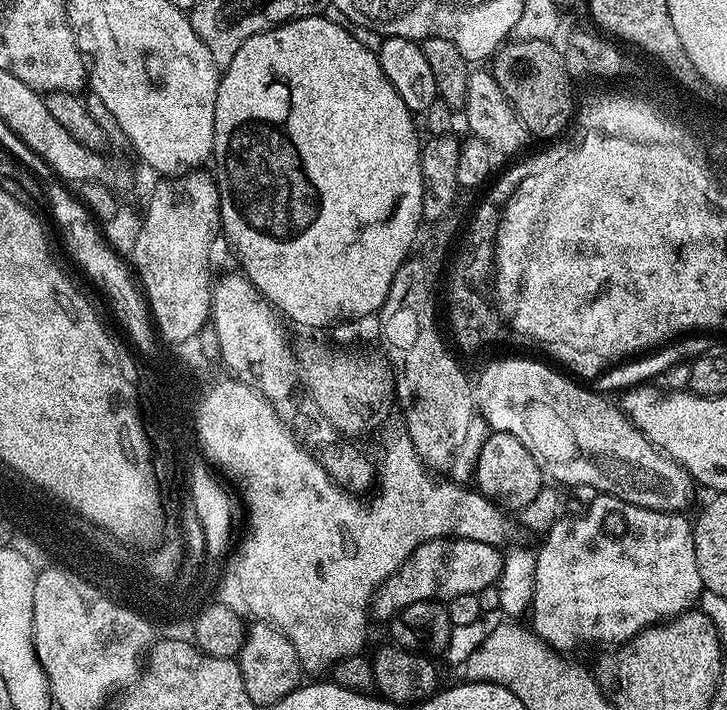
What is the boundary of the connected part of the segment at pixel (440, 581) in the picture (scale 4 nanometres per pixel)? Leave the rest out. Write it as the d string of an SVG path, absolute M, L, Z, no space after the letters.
M431 540L410 558L394 575L386 578L386 582L372 597L371 615L381 622L387 622L398 610L406 606L414 606L414 602L434 600L447 602L458 594L479 594L483 588L490 588L500 579L502 552L495 544L474 542L473 540Z

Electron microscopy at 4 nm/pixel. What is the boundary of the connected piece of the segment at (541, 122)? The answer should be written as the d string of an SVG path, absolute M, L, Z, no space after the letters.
M518 39L501 43L491 57L490 71L493 78L498 82L502 94L508 99L512 111L516 112L520 121L527 126L533 137L552 136L551 138L556 138L561 135L559 132L564 127L566 127L565 129L569 127L574 116L574 105L572 106L572 87L574 87L574 84L564 69L563 58L555 43L547 40Z

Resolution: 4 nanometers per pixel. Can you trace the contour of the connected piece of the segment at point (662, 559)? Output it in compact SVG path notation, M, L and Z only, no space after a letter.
M626 502L626 512L622 510L622 518L626 520L630 534L626 536L624 544L628 546L630 556L622 558L614 558L614 560L596 560L596 566L590 564L574 564L570 558L572 556L560 556L560 548L558 542L552 542L552 535L548 532L543 533L540 540L540 548L535 549L536 569L534 570L534 594L532 595L532 606L530 609L530 627L537 638L543 644L548 644L554 651L561 654L569 654L575 650L579 644L612 644L608 646L624 646L628 641L633 640L642 630L652 627L653 624L659 624L666 620L671 620L674 616L681 616L683 612L689 611L693 607L692 604L699 598L700 592L705 591L702 578L698 574L698 558L694 554L694 534L692 533L692 524L687 520L687 515L673 514L671 512L659 512L658 510L650 510L642 506L634 506L630 502Z

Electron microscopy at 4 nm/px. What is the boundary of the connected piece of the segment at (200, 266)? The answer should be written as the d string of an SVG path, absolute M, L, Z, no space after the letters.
M189 170L159 182L148 200L144 225L136 232L132 260L159 339L179 346L187 340L195 341L212 314L214 275L208 263L212 260L212 243L221 231L220 195L215 179L204 170Z

